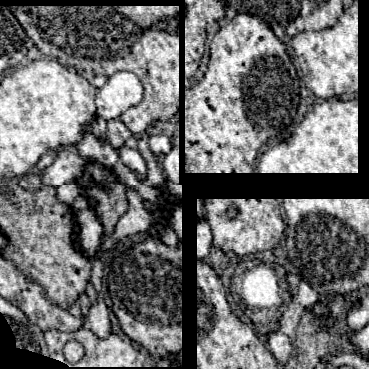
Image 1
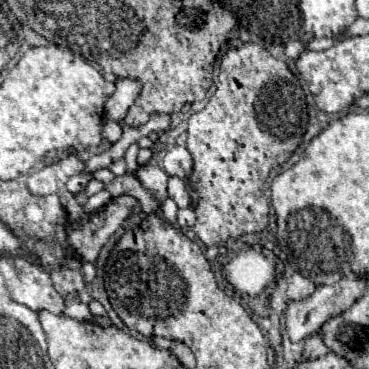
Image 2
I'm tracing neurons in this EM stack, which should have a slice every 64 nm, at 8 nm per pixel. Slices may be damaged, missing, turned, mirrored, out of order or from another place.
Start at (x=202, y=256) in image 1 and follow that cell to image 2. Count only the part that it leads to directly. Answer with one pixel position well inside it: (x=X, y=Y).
(x=186, y=218)

